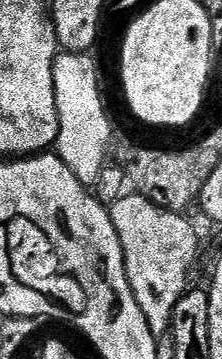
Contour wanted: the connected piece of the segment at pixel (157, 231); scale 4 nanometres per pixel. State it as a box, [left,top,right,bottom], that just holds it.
[109,195,197,338]

